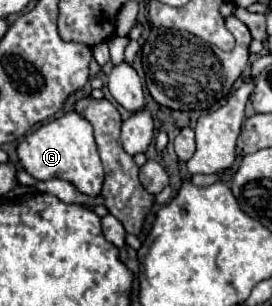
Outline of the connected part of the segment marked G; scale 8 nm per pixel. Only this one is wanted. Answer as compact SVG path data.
M67 112L61 118L55 118L27 134L21 140L17 154L23 168L37 180L61 178L65 182L71 182L81 194L87 196L97 196L101 192L103 166L93 138L93 126L77 112Z

